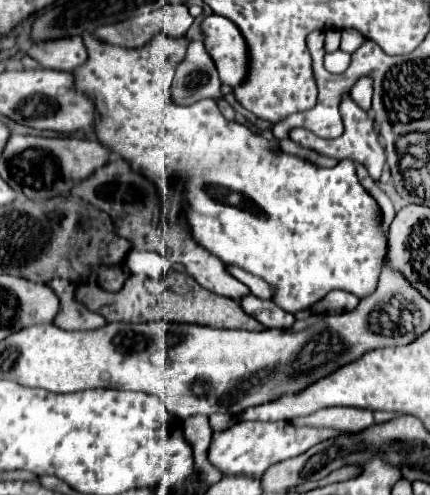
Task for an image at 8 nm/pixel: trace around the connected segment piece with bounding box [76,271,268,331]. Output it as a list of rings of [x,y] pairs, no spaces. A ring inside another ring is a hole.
[[[176,271],[176,285],[168,285],[162,293],[154,293],[146,287],[146,279],[140,279],[140,275],[128,277],[124,287],[118,293],[108,293],[100,289],[94,283],[78,285],[76,287],[76,299],[90,307],[90,311],[102,315],[106,321],[126,321],[126,323],[142,323],[142,321],[174,321],[174,323],[192,323],[192,325],[204,325],[214,329],[248,329],[248,331],[266,331],[268,327],[262,327],[252,315],[246,315],[242,311],[240,303],[228,297],[214,295],[194,283],[190,275],[182,275]]]

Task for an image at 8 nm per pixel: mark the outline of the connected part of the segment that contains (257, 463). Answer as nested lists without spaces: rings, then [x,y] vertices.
[[[240,421],[226,431],[214,433],[212,445],[208,451],[208,459],[212,465],[216,465],[224,475],[232,473],[248,473],[254,477],[262,477],[264,471],[284,459],[296,457],[304,451],[308,451],[312,445],[320,443],[322,439],[330,439],[340,435],[334,429],[316,429],[316,427],[294,427],[290,421],[276,421],[276,423],[264,423],[264,421]]]

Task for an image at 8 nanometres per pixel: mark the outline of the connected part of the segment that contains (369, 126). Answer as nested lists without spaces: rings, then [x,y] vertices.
[[[344,95],[342,105],[340,105],[340,115],[342,115],[342,121],[344,121],[344,133],[342,133],[340,137],[336,137],[336,139],[316,137],[316,135],[314,135],[312,131],[308,131],[308,129],[292,129],[292,131],[290,131],[290,139],[292,139],[294,143],[306,147],[306,149],[312,149],[312,151],[316,151],[316,153],[320,153],[320,155],[326,155],[326,157],[332,157],[332,159],[337,159],[338,161],[351,159],[356,161],[356,163],[362,163],[362,165],[368,169],[370,177],[372,177],[372,179],[378,179],[380,173],[382,173],[382,167],[384,167],[384,163],[386,163],[386,155],[384,155],[384,149],[382,149],[382,145],[380,145],[380,141],[378,141],[378,133],[374,131],[372,119],[368,117],[366,111],[362,111],[362,109],[350,99],[350,95]]]

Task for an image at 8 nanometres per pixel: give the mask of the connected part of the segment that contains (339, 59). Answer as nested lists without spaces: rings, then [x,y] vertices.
[[[334,51],[334,53],[326,53],[324,55],[324,67],[330,73],[344,73],[350,65],[350,55],[344,51]]]

